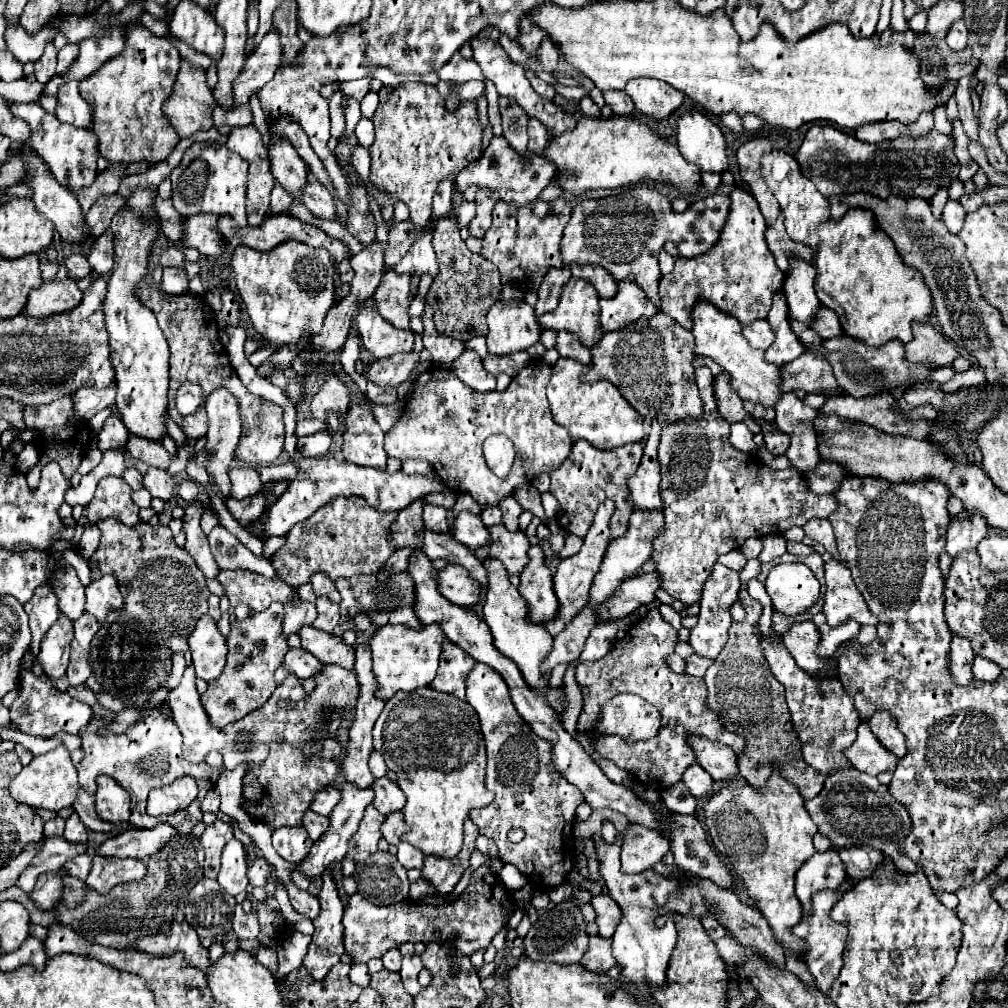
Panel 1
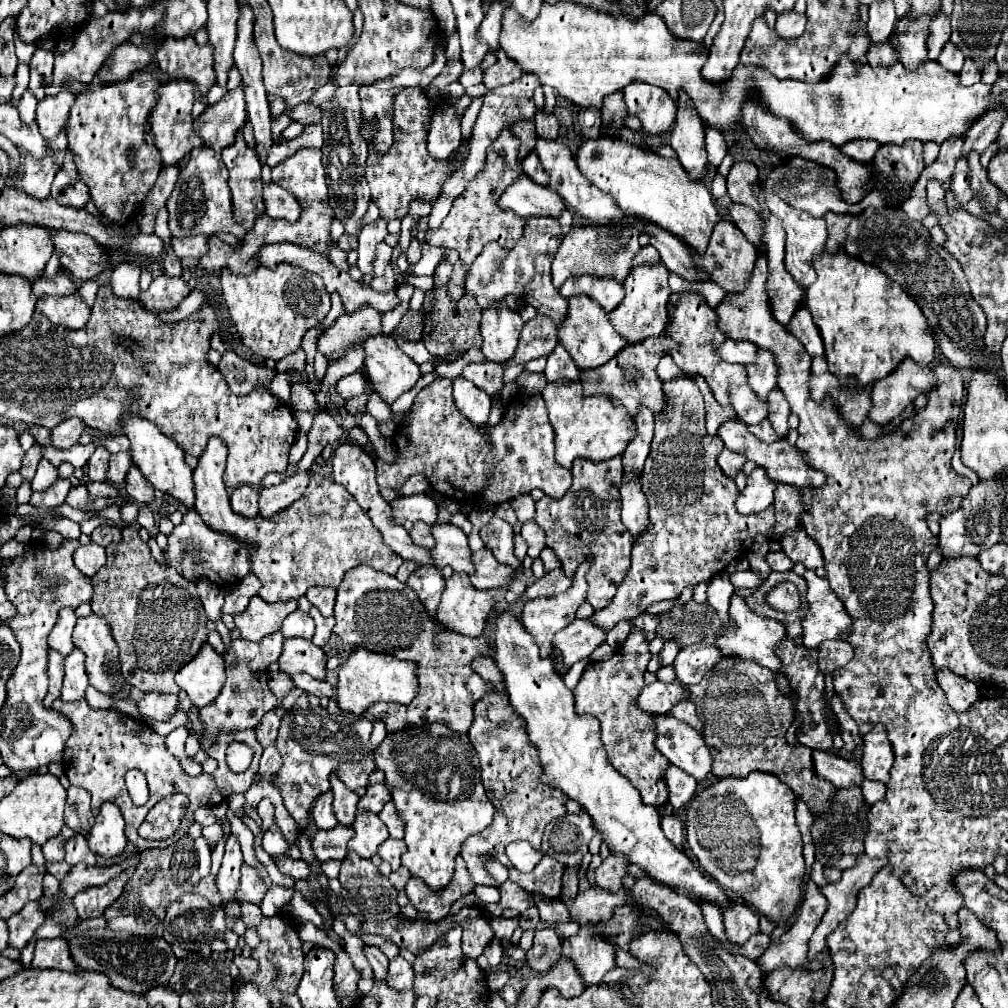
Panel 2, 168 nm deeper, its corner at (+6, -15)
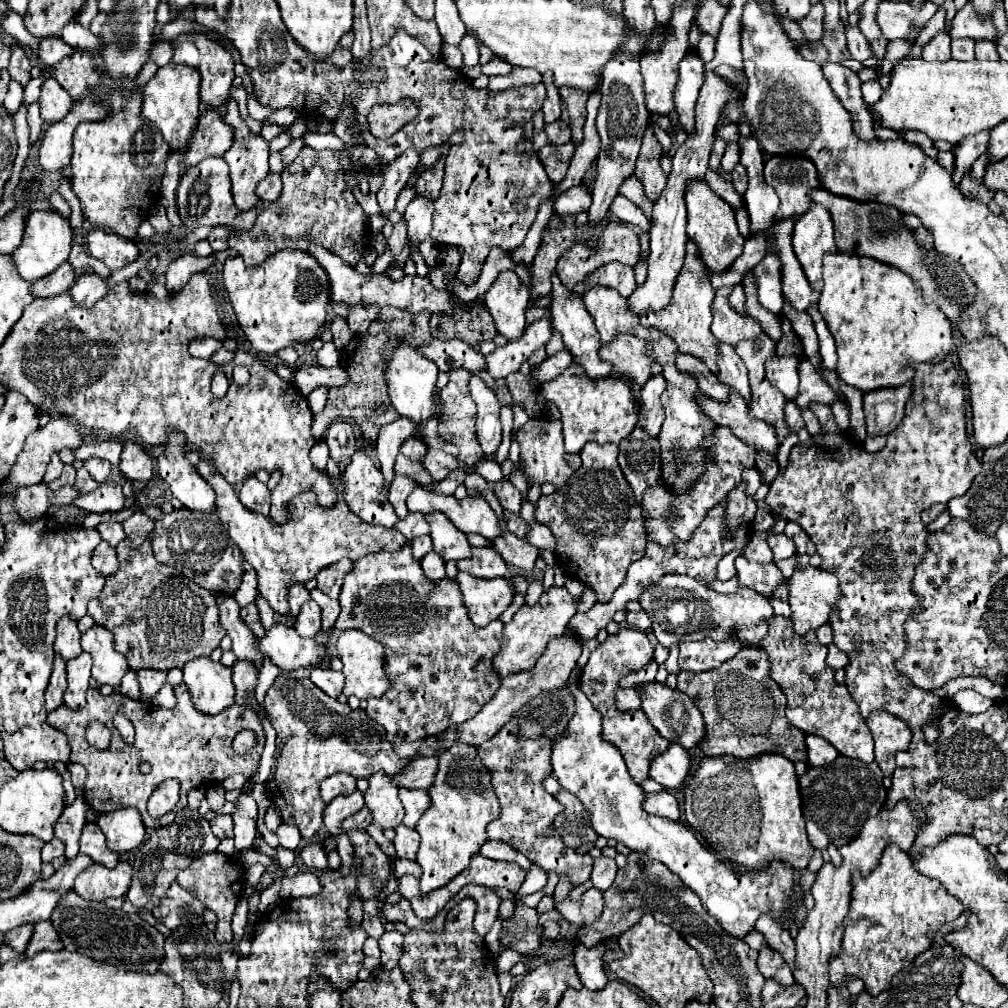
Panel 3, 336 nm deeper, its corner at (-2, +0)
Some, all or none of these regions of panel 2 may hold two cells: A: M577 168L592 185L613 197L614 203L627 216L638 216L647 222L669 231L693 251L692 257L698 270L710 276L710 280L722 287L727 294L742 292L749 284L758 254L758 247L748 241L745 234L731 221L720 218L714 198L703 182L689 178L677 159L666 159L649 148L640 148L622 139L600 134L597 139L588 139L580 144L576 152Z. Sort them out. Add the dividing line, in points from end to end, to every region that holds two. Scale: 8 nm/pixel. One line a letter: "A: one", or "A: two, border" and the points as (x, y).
A: two, border (720, 218), (712, 228), (705, 250), (703, 252), (693, 252)

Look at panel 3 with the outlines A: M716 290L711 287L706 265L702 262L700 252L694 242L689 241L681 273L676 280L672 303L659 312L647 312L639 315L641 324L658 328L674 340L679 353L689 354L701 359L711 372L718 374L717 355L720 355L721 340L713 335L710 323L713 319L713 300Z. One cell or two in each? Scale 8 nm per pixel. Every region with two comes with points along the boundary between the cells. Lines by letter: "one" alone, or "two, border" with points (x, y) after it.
A: one

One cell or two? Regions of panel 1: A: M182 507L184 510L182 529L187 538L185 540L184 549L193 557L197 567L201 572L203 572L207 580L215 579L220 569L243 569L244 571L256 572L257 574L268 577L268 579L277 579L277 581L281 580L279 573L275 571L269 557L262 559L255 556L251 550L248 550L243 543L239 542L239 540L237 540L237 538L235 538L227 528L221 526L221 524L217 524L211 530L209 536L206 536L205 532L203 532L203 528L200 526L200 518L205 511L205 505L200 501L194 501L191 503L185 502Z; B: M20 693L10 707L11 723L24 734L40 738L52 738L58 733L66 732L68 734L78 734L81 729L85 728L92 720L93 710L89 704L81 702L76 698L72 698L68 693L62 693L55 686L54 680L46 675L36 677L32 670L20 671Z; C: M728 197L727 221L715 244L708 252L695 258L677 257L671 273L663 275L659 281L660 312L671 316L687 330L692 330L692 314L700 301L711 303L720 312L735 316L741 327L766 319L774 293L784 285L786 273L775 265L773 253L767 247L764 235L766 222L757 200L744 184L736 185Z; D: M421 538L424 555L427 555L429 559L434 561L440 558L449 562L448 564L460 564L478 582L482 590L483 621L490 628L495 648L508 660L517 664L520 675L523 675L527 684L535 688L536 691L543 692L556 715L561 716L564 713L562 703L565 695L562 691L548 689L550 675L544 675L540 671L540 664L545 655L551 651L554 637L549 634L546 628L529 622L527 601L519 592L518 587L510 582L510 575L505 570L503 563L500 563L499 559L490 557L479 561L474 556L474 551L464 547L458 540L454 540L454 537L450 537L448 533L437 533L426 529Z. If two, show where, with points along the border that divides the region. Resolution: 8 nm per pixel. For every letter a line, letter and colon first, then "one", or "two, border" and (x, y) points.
A: two, border (208, 536), (207, 543), (219, 569)
B: one
C: one
D: two, border (482, 561), (482, 567), (487, 575), (487, 585), (482, 591)

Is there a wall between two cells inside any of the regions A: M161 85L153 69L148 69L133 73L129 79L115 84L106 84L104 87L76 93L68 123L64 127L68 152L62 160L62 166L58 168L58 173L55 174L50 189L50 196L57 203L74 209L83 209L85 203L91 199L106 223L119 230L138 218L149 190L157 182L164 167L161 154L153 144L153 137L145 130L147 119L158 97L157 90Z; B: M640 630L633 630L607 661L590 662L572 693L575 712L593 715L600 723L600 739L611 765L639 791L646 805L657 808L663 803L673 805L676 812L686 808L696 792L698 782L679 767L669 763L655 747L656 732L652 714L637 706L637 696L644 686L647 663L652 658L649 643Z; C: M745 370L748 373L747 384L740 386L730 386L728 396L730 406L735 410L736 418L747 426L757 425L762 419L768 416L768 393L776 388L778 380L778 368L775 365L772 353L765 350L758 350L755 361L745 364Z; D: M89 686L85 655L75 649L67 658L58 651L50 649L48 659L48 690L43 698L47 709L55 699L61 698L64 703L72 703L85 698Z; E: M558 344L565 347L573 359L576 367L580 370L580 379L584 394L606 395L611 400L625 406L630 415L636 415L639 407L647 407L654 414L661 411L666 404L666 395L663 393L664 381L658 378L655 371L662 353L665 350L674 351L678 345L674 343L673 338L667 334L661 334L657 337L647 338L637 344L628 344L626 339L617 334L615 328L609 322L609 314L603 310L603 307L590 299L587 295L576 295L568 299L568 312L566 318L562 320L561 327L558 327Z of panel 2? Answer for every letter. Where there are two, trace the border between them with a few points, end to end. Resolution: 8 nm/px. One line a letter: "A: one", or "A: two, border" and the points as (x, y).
A: two, border (68, 152), (72, 154), (76, 173), (88, 189), (90, 198)
B: two, border (670, 764), (661, 776), (666, 787), (668, 801)
C: two, border (747, 383), (750, 390), (758, 398), (767, 400)
D: two, border (64, 658), (63, 678), (60, 697)
E: two, border (628, 345), (603, 364), (580, 370)

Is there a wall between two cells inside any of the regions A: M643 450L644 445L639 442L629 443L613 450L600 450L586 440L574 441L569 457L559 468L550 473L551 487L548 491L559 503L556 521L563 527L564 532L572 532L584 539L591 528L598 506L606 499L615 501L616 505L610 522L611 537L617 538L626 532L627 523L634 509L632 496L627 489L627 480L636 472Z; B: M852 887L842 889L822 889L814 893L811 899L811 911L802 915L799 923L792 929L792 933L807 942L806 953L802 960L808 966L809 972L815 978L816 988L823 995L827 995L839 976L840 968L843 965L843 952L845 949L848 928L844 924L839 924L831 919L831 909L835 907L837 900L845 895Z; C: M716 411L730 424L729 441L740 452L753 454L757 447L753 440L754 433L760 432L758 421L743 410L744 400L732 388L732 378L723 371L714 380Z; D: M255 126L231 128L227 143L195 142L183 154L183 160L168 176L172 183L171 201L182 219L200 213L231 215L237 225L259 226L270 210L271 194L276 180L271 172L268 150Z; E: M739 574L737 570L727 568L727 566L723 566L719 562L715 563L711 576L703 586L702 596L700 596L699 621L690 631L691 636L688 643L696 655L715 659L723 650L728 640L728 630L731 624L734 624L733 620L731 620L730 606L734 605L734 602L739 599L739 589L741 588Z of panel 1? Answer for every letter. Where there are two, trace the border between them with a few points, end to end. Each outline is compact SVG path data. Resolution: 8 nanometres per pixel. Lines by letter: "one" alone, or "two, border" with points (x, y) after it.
A: one
B: one
C: two, border (730, 425), (736, 422), (743, 422), (753, 433)
D: two, border (225, 145), (248, 164), (245, 199), (245, 213), (248, 224)
E: one

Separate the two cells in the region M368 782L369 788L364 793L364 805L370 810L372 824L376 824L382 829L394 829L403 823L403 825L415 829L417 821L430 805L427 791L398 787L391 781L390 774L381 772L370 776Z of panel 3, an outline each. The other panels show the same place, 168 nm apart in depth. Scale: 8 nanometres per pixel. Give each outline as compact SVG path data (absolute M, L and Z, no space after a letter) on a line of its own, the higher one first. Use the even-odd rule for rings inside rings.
M376 772L370 776L369 788L364 793L364 805L370 810L372 824L379 828L397 828L402 824L404 806L398 795L398 786L391 781L391 775Z
M398 787L399 799L404 806L403 825L415 829L417 821L430 805L426 790Z

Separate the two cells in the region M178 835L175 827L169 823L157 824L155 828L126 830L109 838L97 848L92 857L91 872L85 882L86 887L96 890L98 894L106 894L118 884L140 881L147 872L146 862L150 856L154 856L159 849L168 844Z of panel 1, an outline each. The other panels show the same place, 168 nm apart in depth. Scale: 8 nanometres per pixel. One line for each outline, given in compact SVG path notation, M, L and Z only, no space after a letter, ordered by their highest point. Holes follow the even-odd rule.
M169 823L157 824L151 829L126 830L103 842L94 852L107 858L116 856L147 862L177 835L178 831Z
M95 853L92 857L91 872L89 872L89 877L87 877L85 885L86 887L92 888L92 890L96 890L98 894L107 895L118 884L142 880L146 872L146 862L142 860L136 860L136 858L117 858L116 856L107 858Z

